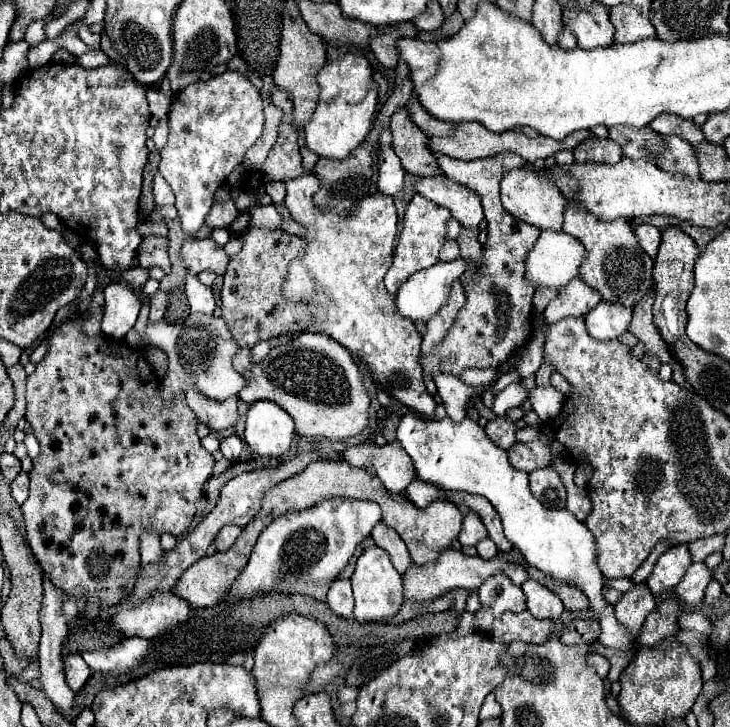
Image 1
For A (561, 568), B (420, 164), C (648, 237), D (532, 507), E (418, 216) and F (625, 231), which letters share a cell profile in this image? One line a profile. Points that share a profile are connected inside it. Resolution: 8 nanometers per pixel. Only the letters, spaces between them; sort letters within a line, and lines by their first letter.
A D
B
C
E
F

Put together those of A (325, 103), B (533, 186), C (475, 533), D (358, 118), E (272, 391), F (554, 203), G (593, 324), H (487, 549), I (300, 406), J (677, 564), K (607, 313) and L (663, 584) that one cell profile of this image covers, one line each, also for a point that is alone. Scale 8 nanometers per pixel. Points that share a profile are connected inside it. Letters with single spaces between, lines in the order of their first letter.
A D
B F
C
E I
G K
H
J L

